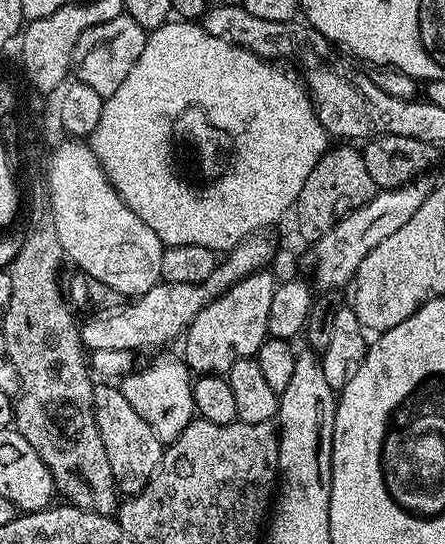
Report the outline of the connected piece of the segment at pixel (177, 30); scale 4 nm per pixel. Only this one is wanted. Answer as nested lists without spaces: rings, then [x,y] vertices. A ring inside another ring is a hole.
[[[176,18],[158,29],[148,32],[148,41],[146,46],[142,46],[142,54],[138,57],[138,62],[134,62],[130,74],[126,74],[122,86],[118,86],[118,90],[114,90],[114,94],[110,94],[104,101],[102,118],[98,121],[98,130],[94,130],[94,134],[90,138],[90,149],[100,160],[106,178],[114,186],[114,190],[118,190],[118,194],[124,199],[126,206],[130,206],[130,210],[134,210],[134,214],[138,214],[138,218],[142,218],[142,222],[146,222],[146,226],[150,226],[150,230],[154,230],[154,234],[158,234],[158,238],[167,247],[206,246],[206,250],[211,252],[227,254],[232,251],[234,246],[238,246],[243,240],[247,240],[249,236],[264,230],[267,224],[282,219],[287,212],[289,215],[296,199],[300,197],[302,186],[306,186],[306,178],[310,178],[310,170],[314,170],[314,166],[328,151],[330,137],[328,131],[322,126],[322,122],[318,122],[316,112],[312,108],[312,98],[308,94],[308,89],[295,75],[292,77],[284,68],[287,67],[270,60],[264,60],[261,56],[254,55],[250,50],[239,48],[237,44],[222,42],[222,38],[214,38],[214,34],[206,34],[204,27],[196,22],[185,22]],[[184,106],[192,106],[192,110],[196,110],[196,106],[198,106],[198,112],[208,122],[210,130],[220,132],[218,136],[230,140],[232,146],[238,144],[238,152],[236,152],[238,158],[232,164],[230,176],[226,176],[222,182],[218,182],[216,186],[212,186],[208,190],[186,190],[184,184],[176,182],[176,178],[182,176],[182,170],[174,170],[174,176],[172,176],[172,170],[168,170],[168,126],[170,126],[172,118]]]

